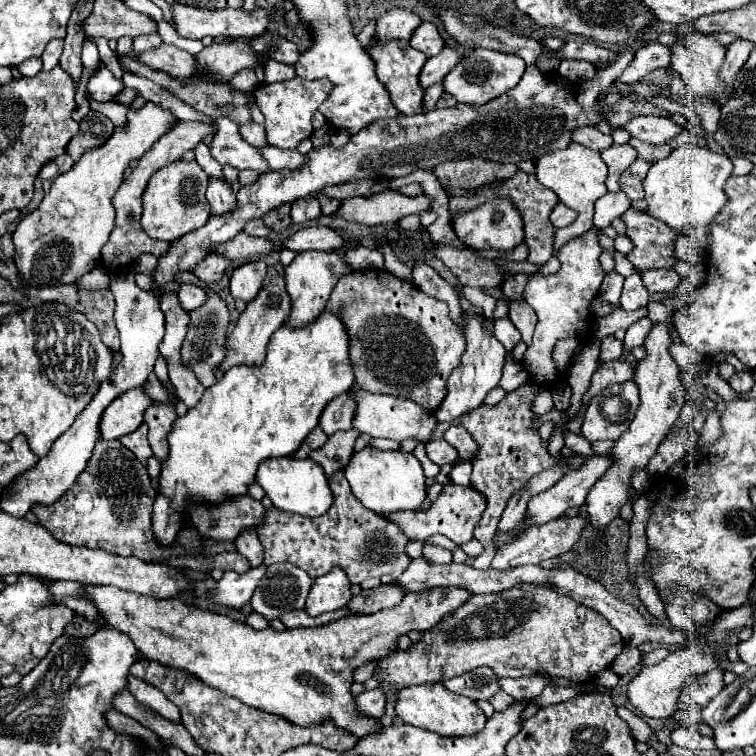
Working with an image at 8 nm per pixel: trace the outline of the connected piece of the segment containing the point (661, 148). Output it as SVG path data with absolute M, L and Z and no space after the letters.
M630 139L628 141L634 149L636 149L636 157L644 159L644 161L660 161L664 157L668 157L672 153L672 147L662 143L662 145L650 145L650 143L640 143L638 139Z

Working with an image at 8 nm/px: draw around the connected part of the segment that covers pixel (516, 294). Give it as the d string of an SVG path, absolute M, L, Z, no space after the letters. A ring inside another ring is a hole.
M520 273L520 275L516 275L516 277L508 277L508 279L502 283L502 291L504 291L504 295L506 295L510 301L518 301L518 299L522 299L522 291L524 291L526 283L528 283L528 275Z

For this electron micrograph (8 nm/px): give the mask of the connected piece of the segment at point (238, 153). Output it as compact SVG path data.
M222 116L215 122L218 123L218 133L214 135L210 153L220 165L232 165L236 169L254 169L260 175L270 171L266 159L260 157L262 153L240 137L238 125L232 119Z

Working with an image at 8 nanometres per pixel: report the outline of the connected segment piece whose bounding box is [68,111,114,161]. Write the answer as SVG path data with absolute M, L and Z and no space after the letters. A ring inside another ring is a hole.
M90 111L82 121L80 121L80 133L72 139L72 143L68 143L68 155L78 161L84 151L100 147L102 143L106 143L106 139L114 133L114 125L108 117L104 117L102 113Z

